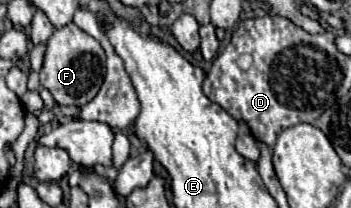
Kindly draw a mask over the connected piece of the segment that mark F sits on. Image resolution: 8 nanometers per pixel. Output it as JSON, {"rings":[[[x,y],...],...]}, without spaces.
{"rings":[[[68,23],[62,29],[56,29],[46,43],[44,65],[40,71],[40,85],[48,89],[58,105],[76,105],[82,107],[92,101],[104,81],[106,71],[106,53],[102,45],[78,29],[74,23]]]}

